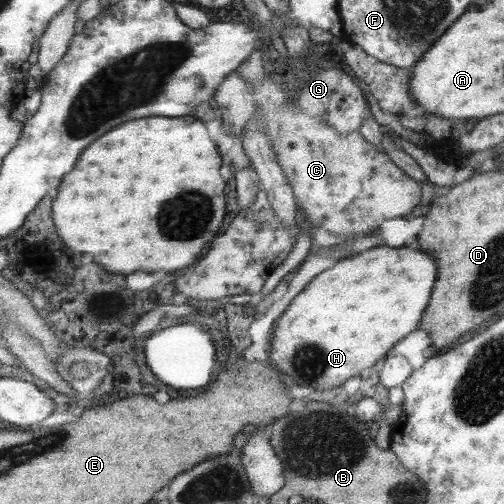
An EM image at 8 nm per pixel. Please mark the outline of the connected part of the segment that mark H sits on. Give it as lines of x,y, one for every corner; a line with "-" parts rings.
379,246
371,250
359,253
359,256
353,256
351,260
341,260
335,268
325,270
323,274
319,274
301,294
299,294
293,302
284,308
284,314
279,318
277,325
272,333
272,348
270,351
270,362
277,368
277,372
281,372
290,385
297,384
303,386
316,386
318,392
329,390
331,388
339,388
345,380
355,378
361,374
361,370
375,366
377,360
386,358
391,350
394,350
395,344
401,342
403,338
409,336
411,332
422,328
423,316
427,312
427,306
431,302
431,294
435,288
439,276
439,268
437,268
437,260
428,252
421,252
421,249
391,248
389,246

